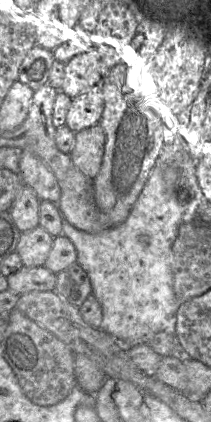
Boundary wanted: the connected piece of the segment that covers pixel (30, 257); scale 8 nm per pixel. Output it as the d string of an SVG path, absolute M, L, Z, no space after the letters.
M37 226L21 233L16 251L23 266L43 266L52 249L55 237L44 227Z

